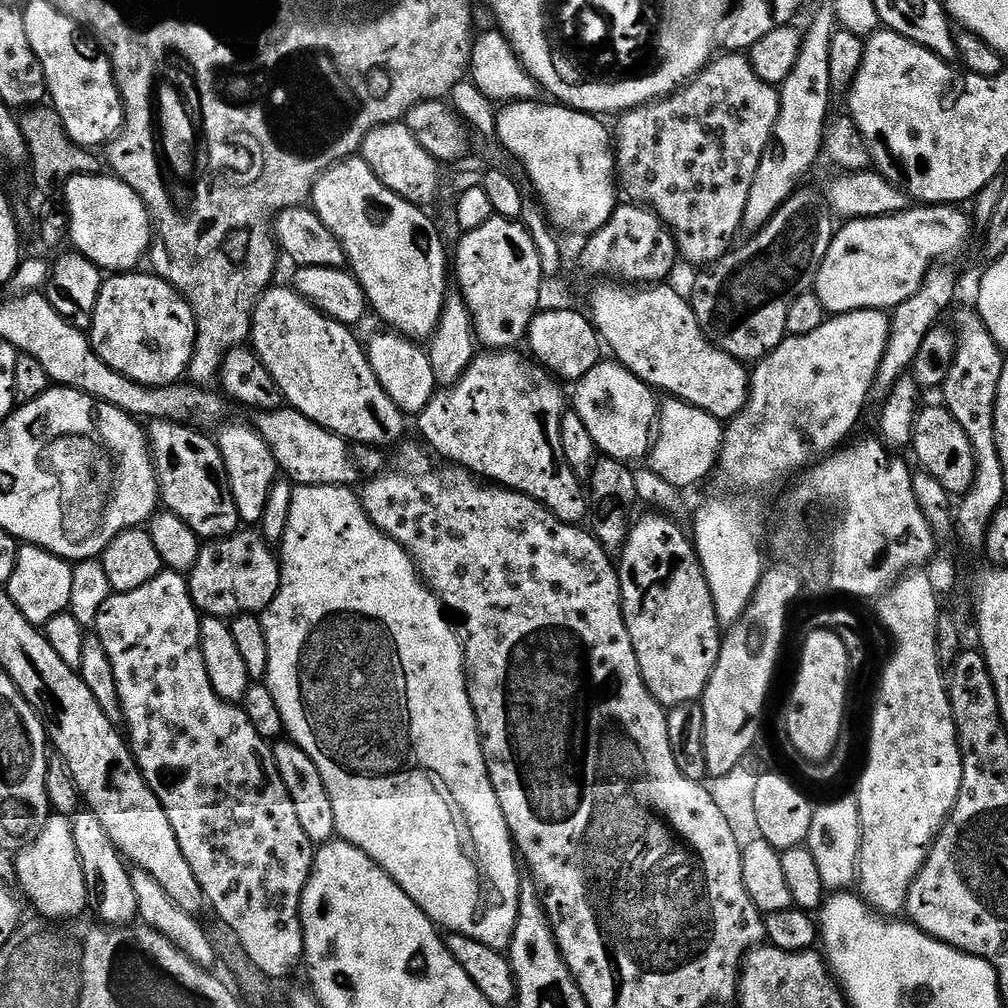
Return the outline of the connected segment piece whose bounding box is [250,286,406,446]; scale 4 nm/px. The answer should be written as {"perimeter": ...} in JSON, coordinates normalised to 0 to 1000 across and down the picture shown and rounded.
{"perimeter":[[[267,285],[254,300],[254,306],[250,310],[248,341],[272,379],[276,379],[283,398],[315,423],[335,431],[350,441],[381,442],[377,440],[391,439],[401,429],[402,410],[389,398],[387,391],[379,387],[379,379],[375,379],[365,358],[362,342],[356,341],[349,330],[352,328],[346,322],[336,321],[323,311],[311,306],[307,298],[302,298],[294,291],[293,286],[274,285]]]}

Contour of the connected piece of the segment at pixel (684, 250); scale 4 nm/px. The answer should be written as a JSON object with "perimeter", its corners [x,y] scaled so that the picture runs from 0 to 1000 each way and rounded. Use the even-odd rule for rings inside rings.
{"perimeter":[[[714,54],[667,94],[627,107],[614,116],[615,128],[609,131],[609,150],[618,189],[620,187],[628,199],[638,200],[654,210],[666,226],[678,257],[680,254],[687,262],[701,264],[723,249],[730,229],[735,229],[740,196],[744,196],[748,173],[752,173],[752,165],[766,142],[773,112],[771,84],[756,81],[741,55]]]}

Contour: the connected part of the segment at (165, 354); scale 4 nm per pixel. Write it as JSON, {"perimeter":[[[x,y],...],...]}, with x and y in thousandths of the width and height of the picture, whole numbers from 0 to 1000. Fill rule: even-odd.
{"perimeter":[[[139,268],[108,273],[99,283],[97,304],[91,313],[89,336],[101,359],[105,359],[105,363],[117,371],[150,385],[164,385],[166,381],[180,380],[184,376],[183,368],[191,364],[190,352],[196,347],[194,313],[187,299],[166,278],[155,274],[142,274]]]}

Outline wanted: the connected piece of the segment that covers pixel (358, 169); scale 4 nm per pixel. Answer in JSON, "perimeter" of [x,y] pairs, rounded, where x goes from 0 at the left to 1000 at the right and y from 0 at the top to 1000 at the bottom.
{"perimeter":[[[346,157],[324,167],[310,186],[308,202],[327,232],[331,232],[331,236],[335,236],[341,246],[344,265],[361,285],[368,309],[374,310],[385,320],[382,322],[397,332],[414,339],[424,338],[433,328],[440,302],[446,293],[446,250],[440,247],[440,238],[432,220],[421,211],[424,209],[383,186],[359,157]]]}

